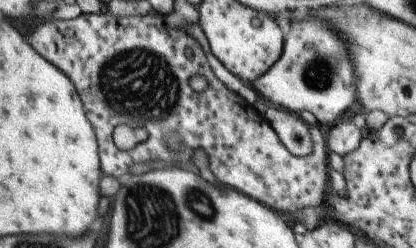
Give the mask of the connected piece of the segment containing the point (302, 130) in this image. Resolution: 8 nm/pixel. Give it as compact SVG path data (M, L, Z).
M267 100L265 103L267 103L267 110L263 117L277 132L283 146L297 157L309 156L313 152L310 125L301 117L297 118L295 113L279 110Z

